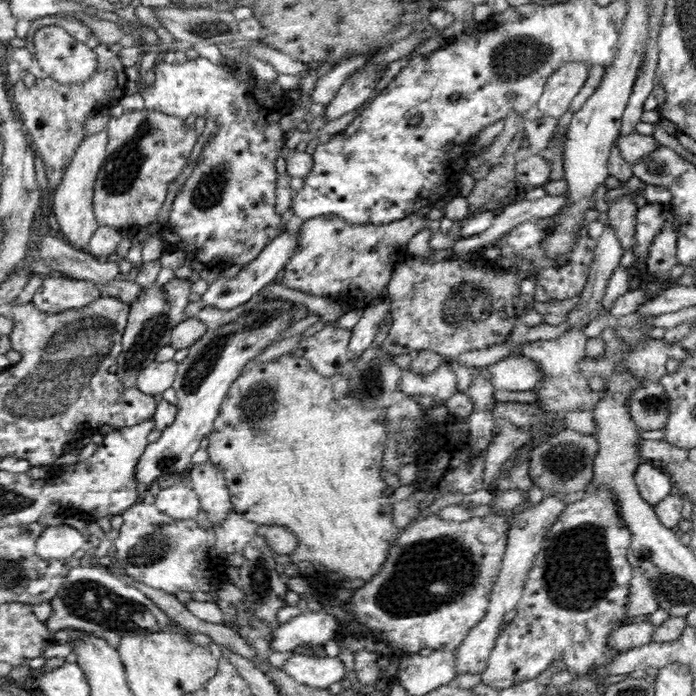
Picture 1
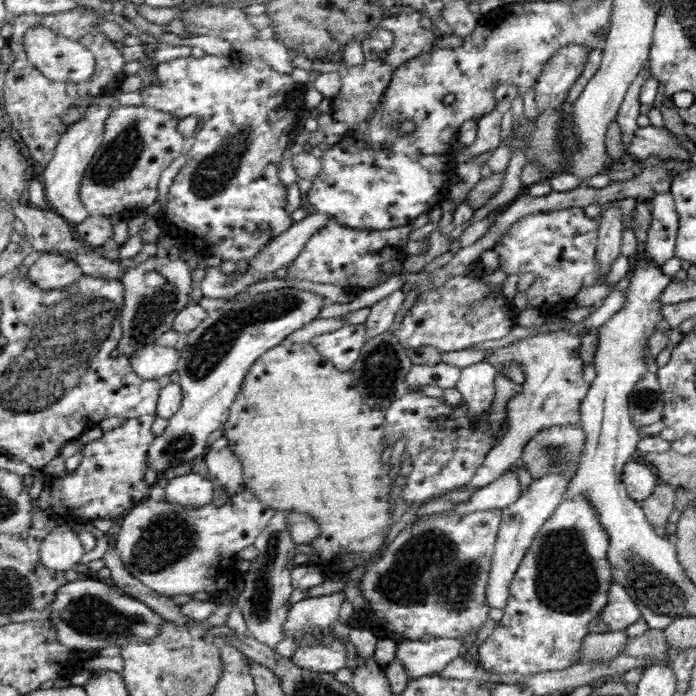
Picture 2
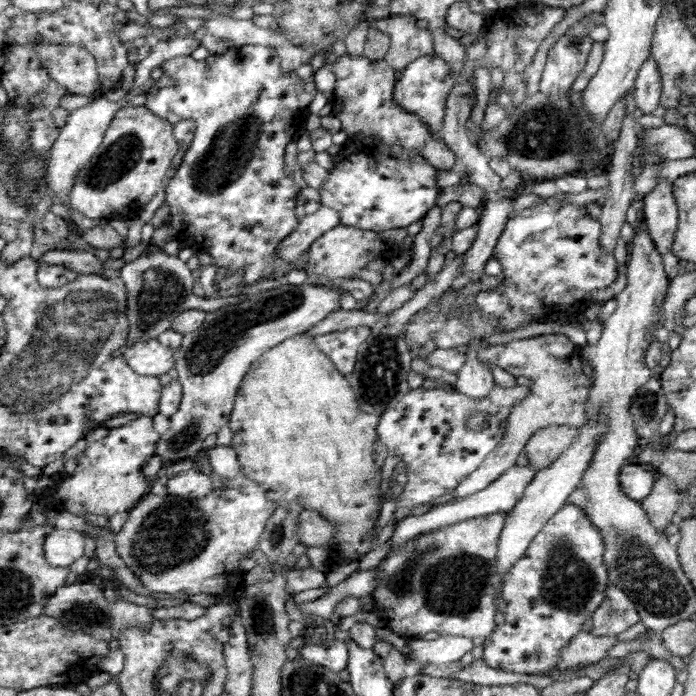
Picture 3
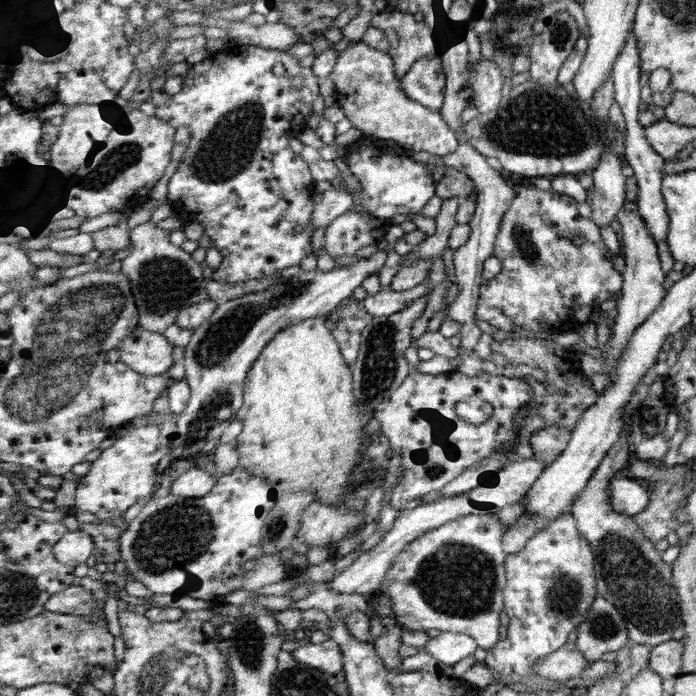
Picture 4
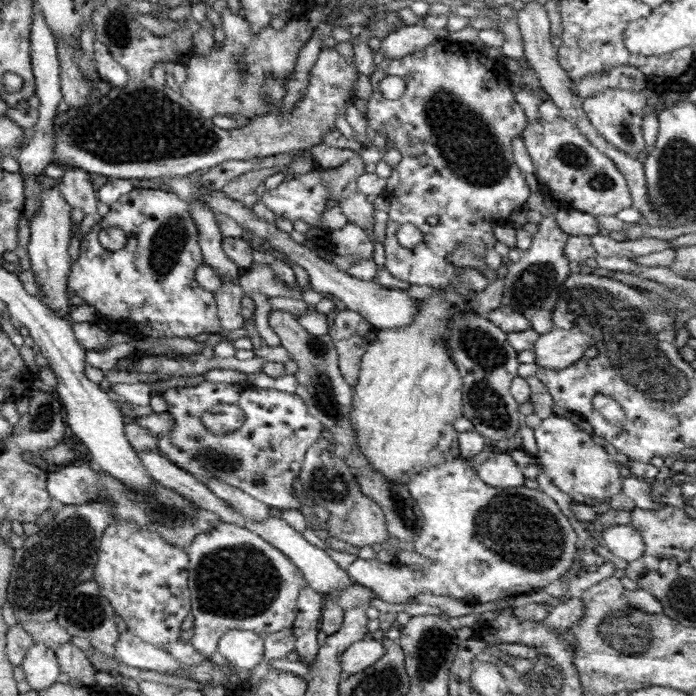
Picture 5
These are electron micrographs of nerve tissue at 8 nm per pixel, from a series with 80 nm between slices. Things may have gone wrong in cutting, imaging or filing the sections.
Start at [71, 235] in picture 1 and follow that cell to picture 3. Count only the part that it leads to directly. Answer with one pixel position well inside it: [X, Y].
[86, 128]

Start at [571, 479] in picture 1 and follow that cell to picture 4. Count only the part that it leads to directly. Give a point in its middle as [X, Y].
[546, 445]

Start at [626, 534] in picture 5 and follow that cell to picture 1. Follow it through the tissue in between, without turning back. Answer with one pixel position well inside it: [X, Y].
[59, 541]

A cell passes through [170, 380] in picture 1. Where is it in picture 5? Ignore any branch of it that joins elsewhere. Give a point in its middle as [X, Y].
[554, 350]

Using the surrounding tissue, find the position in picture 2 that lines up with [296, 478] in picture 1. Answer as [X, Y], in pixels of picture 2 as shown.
[313, 463]

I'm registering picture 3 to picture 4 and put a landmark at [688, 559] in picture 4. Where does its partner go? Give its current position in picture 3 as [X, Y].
[695, 543]

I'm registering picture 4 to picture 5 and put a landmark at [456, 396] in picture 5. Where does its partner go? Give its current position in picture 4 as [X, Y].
[246, 392]

